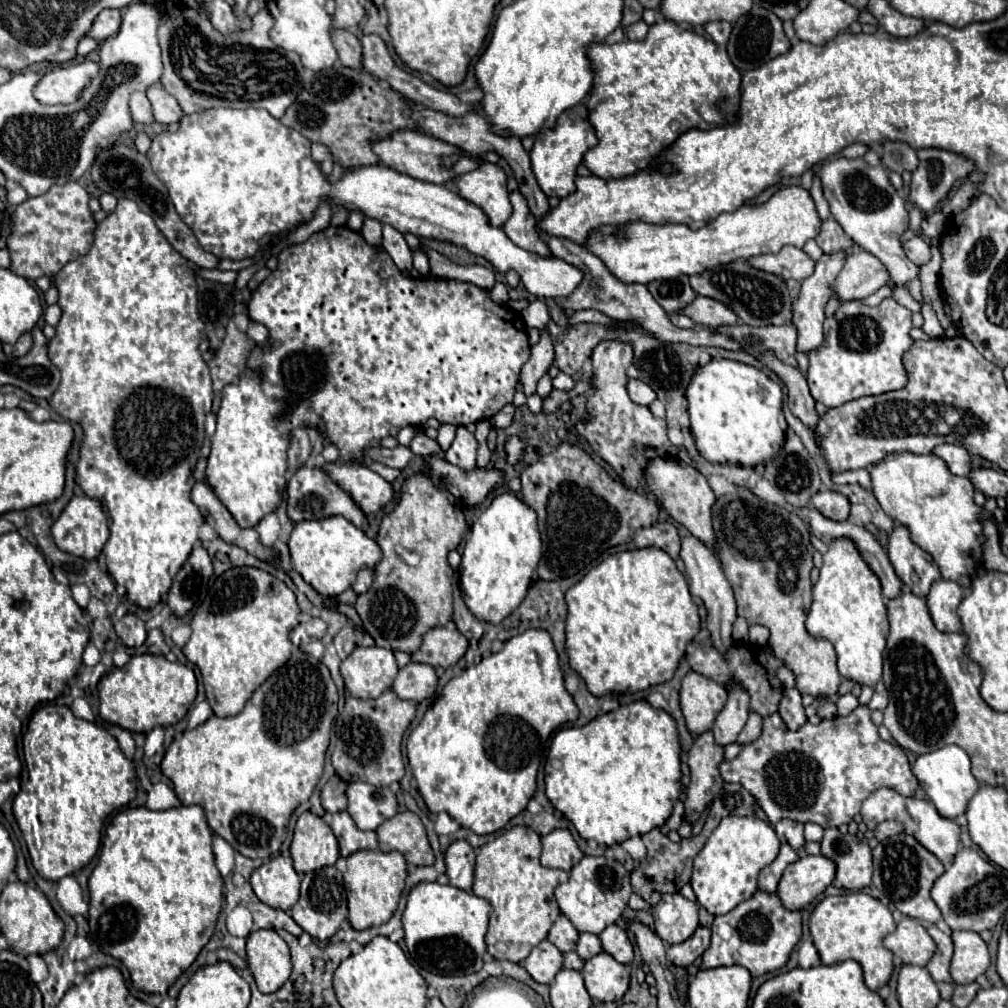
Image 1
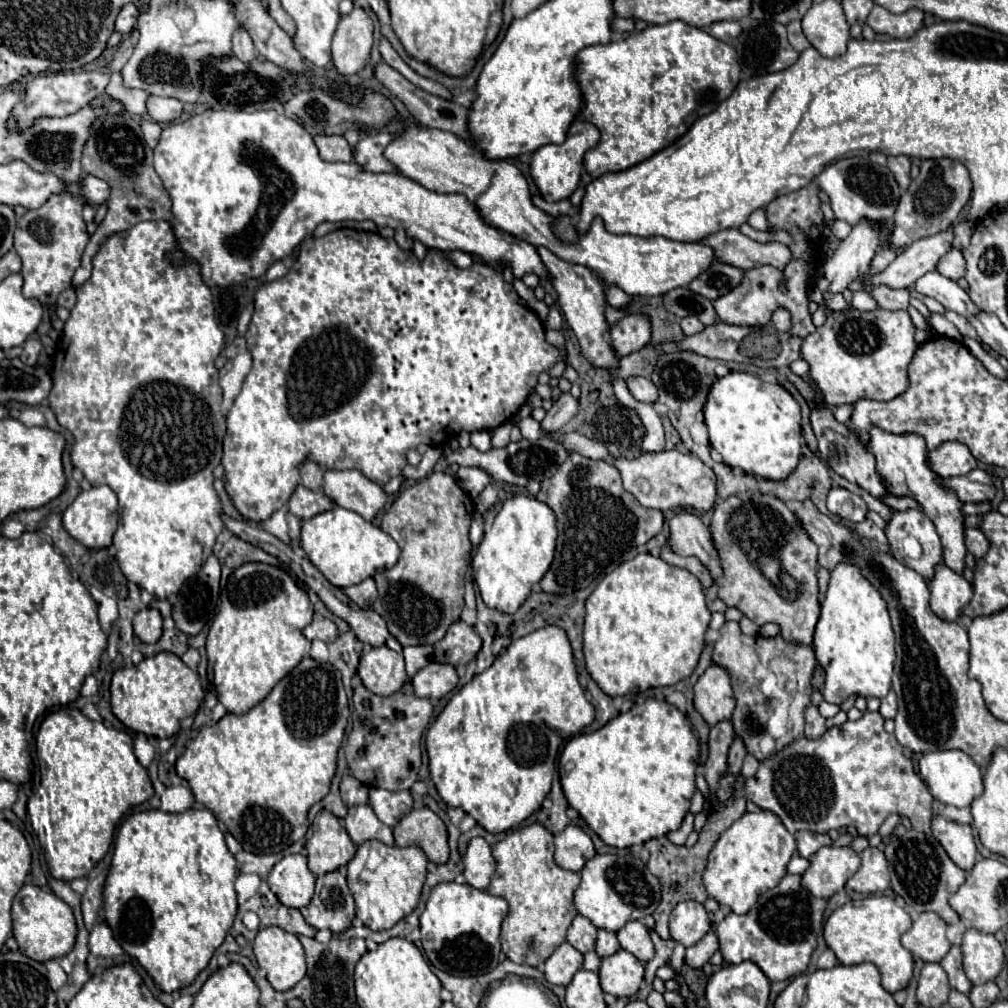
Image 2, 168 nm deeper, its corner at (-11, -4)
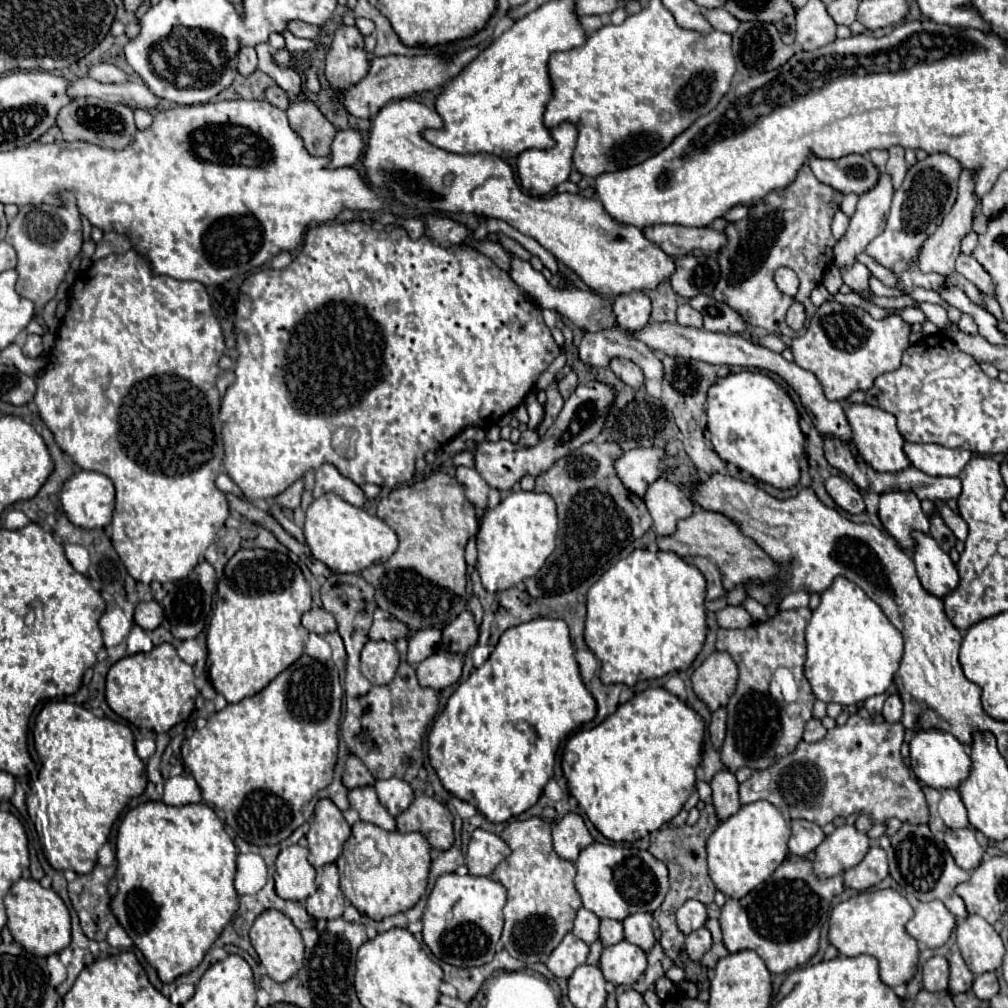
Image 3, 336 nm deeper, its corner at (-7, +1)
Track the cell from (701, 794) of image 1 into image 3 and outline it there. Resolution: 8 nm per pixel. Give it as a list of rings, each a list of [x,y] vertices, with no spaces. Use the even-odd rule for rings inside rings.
[[[719,708],[711,714],[711,724],[709,724],[709,734],[711,734],[711,742],[715,746],[715,750],[721,750],[723,738],[725,738],[725,708]]]

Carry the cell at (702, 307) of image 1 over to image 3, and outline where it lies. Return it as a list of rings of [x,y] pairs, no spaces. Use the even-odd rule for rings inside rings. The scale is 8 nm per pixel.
[[[805,164],[789,188],[765,196],[751,208],[751,214],[747,218],[729,224],[725,230],[729,244],[719,252],[721,278],[713,290],[713,298],[731,306],[747,324],[755,328],[761,326],[771,334],[781,334],[787,338],[801,336],[805,328],[801,332],[795,332],[785,324],[785,314],[793,298],[777,290],[773,272],[779,266],[787,266],[797,272],[801,284],[795,300],[805,304],[809,322],[817,310],[811,304],[809,294],[821,282],[823,272],[831,262],[831,248],[835,246],[835,238],[831,234],[831,218],[835,214],[831,200],[835,194],[837,192],[821,184]],[[777,224],[787,226],[779,228]]]

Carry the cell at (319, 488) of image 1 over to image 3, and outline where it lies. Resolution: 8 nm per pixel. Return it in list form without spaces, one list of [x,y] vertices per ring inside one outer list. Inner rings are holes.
[[[297,480],[297,482],[293,482],[283,494],[275,496],[275,502],[277,502],[281,508],[291,508],[291,510],[295,510],[295,508],[299,508],[299,504],[301,504],[301,494],[303,494],[303,480]]]

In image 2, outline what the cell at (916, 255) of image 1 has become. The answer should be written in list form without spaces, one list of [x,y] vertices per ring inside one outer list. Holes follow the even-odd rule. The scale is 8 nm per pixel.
[[[951,249],[941,261],[939,261],[939,269],[941,275],[949,277],[951,281],[959,281],[961,277],[965,277],[965,259],[963,253],[959,249]]]

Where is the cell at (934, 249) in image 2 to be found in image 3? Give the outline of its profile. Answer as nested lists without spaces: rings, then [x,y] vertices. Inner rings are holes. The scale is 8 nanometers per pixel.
[[[963,170],[961,172],[961,178],[959,178],[959,196],[957,196],[957,202],[955,206],[951,208],[951,212],[943,218],[943,222],[937,226],[937,230],[923,242],[919,254],[915,256],[917,260],[917,266],[921,272],[937,272],[941,276],[945,276],[945,280],[953,286],[959,286],[973,302],[979,302],[983,304],[983,300],[979,298],[979,290],[975,286],[971,286],[971,282],[967,282],[961,274],[955,274],[955,258],[957,254],[961,252],[959,250],[959,242],[961,238],[971,232],[971,220],[973,220],[973,210],[975,210],[975,196],[973,196],[973,178],[971,178],[971,172],[969,170]]]

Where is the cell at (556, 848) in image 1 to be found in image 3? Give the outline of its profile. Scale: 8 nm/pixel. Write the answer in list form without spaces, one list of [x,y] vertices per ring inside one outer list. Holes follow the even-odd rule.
[[[567,814],[553,828],[553,850],[559,858],[575,862],[579,852],[593,844],[593,838],[579,814]]]

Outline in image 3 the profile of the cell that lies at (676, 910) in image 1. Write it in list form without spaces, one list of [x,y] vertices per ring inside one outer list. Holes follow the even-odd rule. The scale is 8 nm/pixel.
[[[687,900],[679,910],[677,910],[677,928],[687,936],[707,922],[707,910],[705,904],[699,900]]]

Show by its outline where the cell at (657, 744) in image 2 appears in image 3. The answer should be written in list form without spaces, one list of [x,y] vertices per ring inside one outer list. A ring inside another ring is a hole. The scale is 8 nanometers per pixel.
[[[647,688],[645,692],[637,694],[633,700],[621,704],[609,718],[605,718],[599,726],[591,728],[591,730],[581,730],[577,732],[575,736],[571,736],[563,748],[563,758],[561,758],[561,768],[563,768],[563,774],[567,778],[567,786],[569,786],[569,792],[571,796],[579,802],[581,810],[587,814],[587,818],[593,822],[593,826],[605,836],[609,838],[611,842],[633,842],[633,840],[639,840],[643,836],[647,836],[649,832],[653,830],[659,830],[663,824],[671,822],[679,810],[683,808],[683,804],[687,802],[687,798],[691,796],[691,792],[695,790],[695,768],[699,766],[701,762],[701,742],[703,742],[703,736],[705,736],[705,726],[703,726],[703,720],[701,716],[691,710],[685,702],[681,702],[677,696],[669,694],[665,688]]]

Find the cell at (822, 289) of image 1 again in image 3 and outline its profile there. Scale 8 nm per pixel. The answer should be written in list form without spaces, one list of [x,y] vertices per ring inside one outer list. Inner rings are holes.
[[[881,172],[879,186],[859,196],[849,228],[833,248],[833,264],[837,268],[853,266],[857,256],[865,252],[867,244],[883,232],[891,206],[891,192],[891,178]]]

